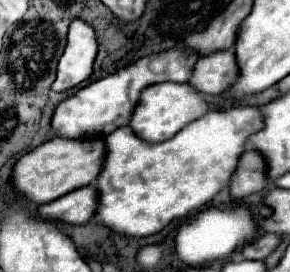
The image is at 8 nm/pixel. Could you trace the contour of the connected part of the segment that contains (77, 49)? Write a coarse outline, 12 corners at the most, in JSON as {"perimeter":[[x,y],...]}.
{"perimeter":[[73,20],[53,92],[67,92],[93,72],[93,28]]}

